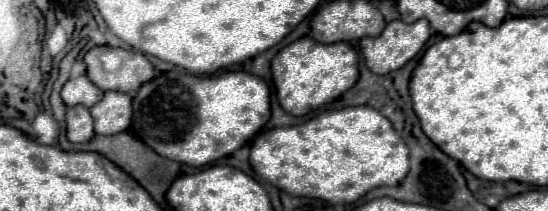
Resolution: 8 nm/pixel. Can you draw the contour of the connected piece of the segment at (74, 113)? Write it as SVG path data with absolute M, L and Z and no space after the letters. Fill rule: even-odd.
M69 107L67 115L67 139L71 143L83 143L89 141L95 133L93 133L93 119L87 107Z

